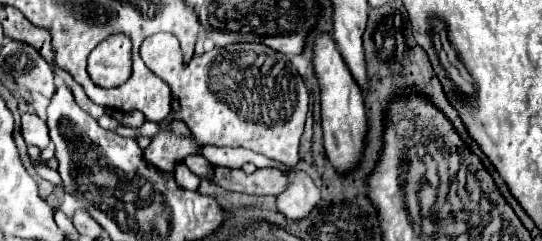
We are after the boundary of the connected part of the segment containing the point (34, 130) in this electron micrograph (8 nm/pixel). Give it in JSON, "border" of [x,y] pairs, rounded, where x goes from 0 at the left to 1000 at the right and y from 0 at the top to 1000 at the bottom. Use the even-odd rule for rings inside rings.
{"border":[[[41,473],[41,564],[44,564],[48,598],[70,606],[77,622],[92,598],[89,523],[66,473]]]}

